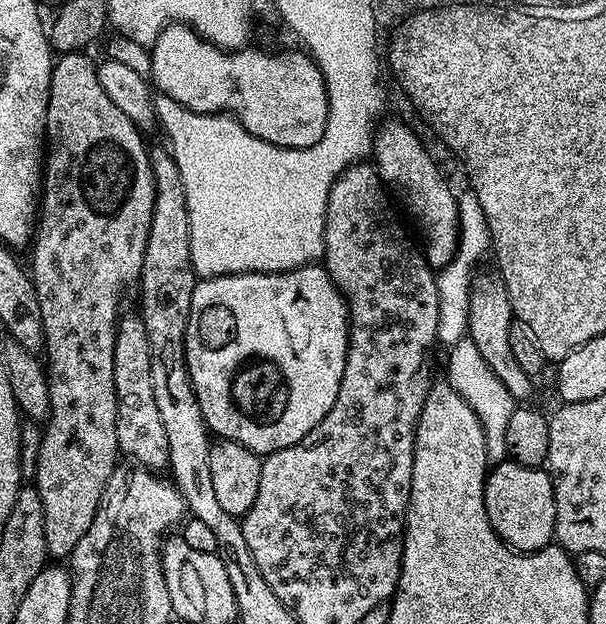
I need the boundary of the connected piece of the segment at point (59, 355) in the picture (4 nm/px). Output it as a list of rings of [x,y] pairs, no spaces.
[[[83,51],[70,52],[61,55],[59,59],[53,63],[52,77],[50,78],[50,94],[48,95],[48,109],[46,110],[46,122],[44,123],[46,129],[46,159],[42,165],[42,195],[38,205],[38,223],[34,229],[34,243],[31,245],[30,253],[32,252],[32,268],[30,264],[30,275],[32,278],[32,285],[38,294],[38,307],[42,310],[42,330],[44,331],[44,351],[43,355],[46,357],[46,373],[48,376],[48,390],[50,392],[50,410],[48,411],[48,418],[43,425],[44,437],[40,440],[40,449],[36,452],[36,480],[34,486],[38,490],[38,498],[42,498],[42,514],[44,515],[44,525],[46,526],[46,550],[49,557],[56,558],[56,556],[64,556],[64,558],[71,557],[74,546],[78,546],[78,542],[82,542],[82,534],[86,534],[86,530],[90,530],[90,522],[94,522],[94,514],[100,509],[100,499],[106,490],[106,482],[110,482],[112,471],[118,467],[118,453],[120,447],[118,446],[118,434],[116,433],[116,391],[114,390],[114,342],[116,341],[116,324],[122,315],[120,303],[124,300],[124,295],[128,291],[135,289],[140,283],[140,275],[142,274],[142,266],[146,258],[146,238],[150,234],[150,218],[154,212],[154,178],[152,177],[152,167],[148,161],[150,155],[149,149],[144,149],[144,140],[142,137],[141,129],[137,128],[134,122],[130,122],[130,118],[126,118],[126,114],[122,114],[122,110],[118,110],[118,106],[114,106],[114,102],[110,102],[110,98],[106,95],[106,90],[102,90],[102,86],[98,82],[98,74],[96,73],[97,61],[91,60],[86,56]]]

